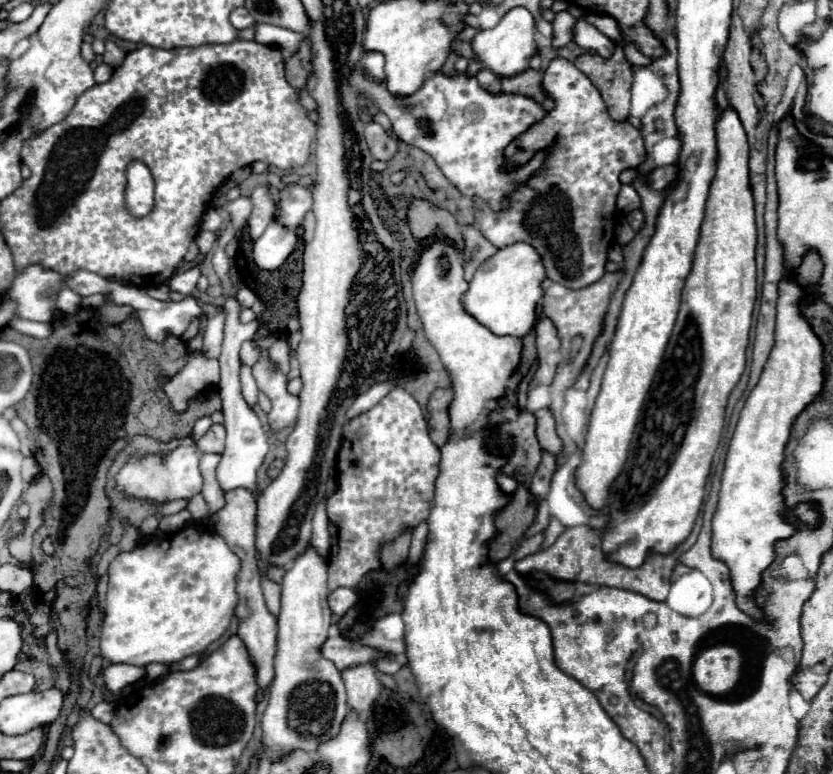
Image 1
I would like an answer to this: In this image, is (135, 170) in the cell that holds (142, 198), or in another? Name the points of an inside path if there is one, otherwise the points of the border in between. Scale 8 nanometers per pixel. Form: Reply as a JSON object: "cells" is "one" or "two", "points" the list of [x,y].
{"cells":"one","points":[[141,184]]}

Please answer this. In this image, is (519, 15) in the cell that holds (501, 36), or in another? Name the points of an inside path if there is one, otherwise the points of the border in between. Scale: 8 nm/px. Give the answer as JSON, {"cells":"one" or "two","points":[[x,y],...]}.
{"cells":"one","points":[[508,24]]}

